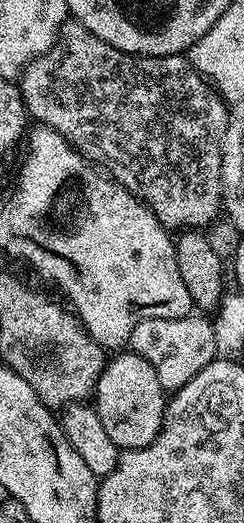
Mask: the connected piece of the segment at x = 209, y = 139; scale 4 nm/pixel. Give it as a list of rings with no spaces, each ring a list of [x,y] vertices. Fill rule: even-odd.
[[[68,21],[49,50],[23,68],[17,79],[23,106],[36,124],[52,127],[86,159],[106,171],[163,222],[168,229],[203,229],[221,211],[223,134],[228,104],[186,54],[125,53]]]

